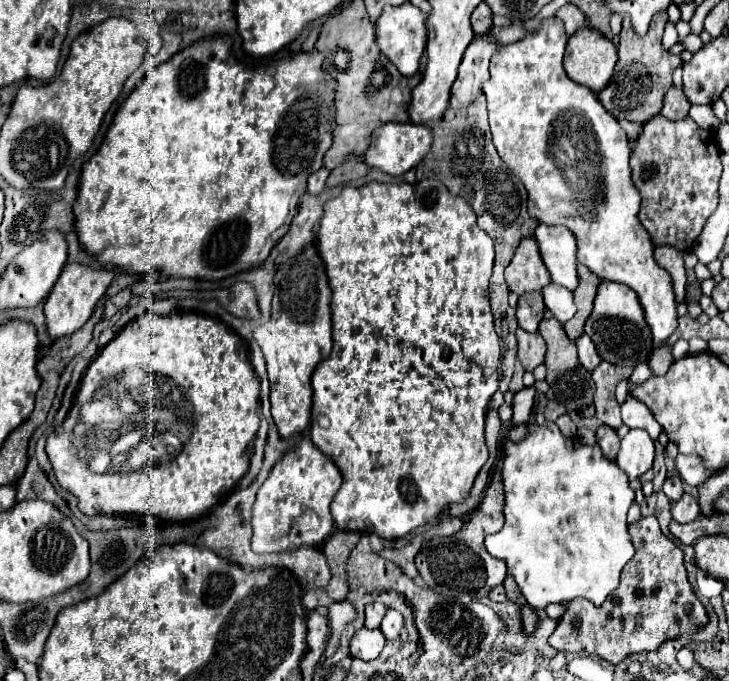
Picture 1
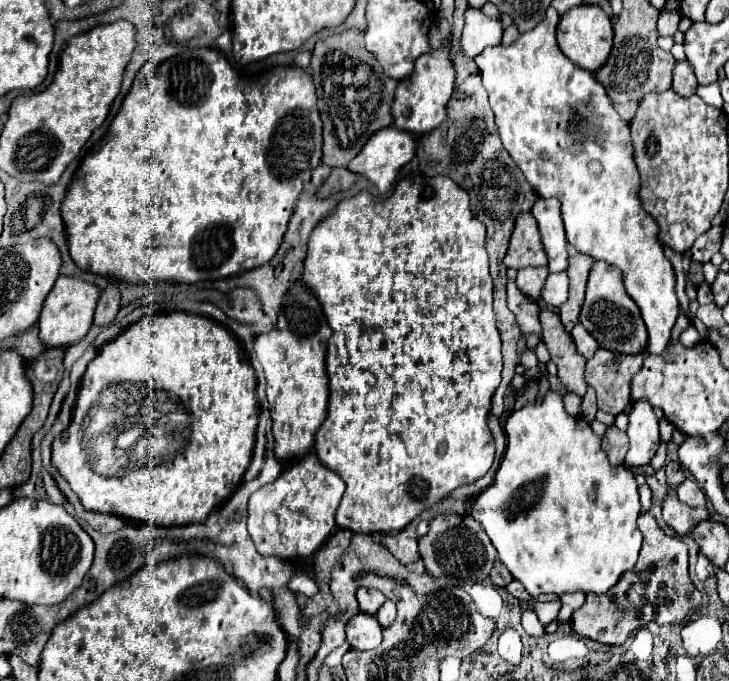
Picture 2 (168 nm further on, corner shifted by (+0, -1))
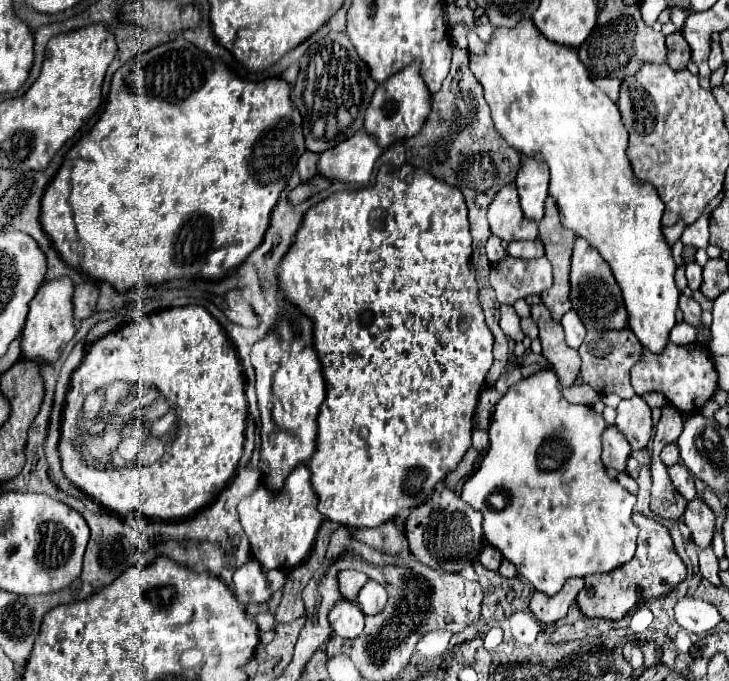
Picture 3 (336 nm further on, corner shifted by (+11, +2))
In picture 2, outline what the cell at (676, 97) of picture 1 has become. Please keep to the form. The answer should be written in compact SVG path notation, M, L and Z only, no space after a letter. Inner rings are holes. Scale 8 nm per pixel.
M687 60L679 62L675 66L675 70L673 70L673 88L675 88L677 94L683 94L685 98L695 94L697 78L695 78L695 72L691 70L691 64Z

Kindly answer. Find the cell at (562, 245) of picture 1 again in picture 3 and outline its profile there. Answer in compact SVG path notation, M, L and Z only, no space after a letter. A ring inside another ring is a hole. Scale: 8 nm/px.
M522 159L516 189L524 215L540 223L544 219L544 203L548 197L548 167L542 159Z

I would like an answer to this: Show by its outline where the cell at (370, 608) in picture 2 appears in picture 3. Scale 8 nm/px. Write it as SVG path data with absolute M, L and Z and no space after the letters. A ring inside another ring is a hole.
M340 571L338 581L340 581L340 591L342 591L344 599L356 601L360 589L368 583L368 577L360 571Z

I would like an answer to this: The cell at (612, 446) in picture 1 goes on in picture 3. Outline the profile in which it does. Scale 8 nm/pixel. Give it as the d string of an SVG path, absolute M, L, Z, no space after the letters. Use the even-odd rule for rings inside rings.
M606 427L606 431L602 433L602 463L608 469L624 471L628 455L630 455L630 447L624 435L620 435L616 427Z

